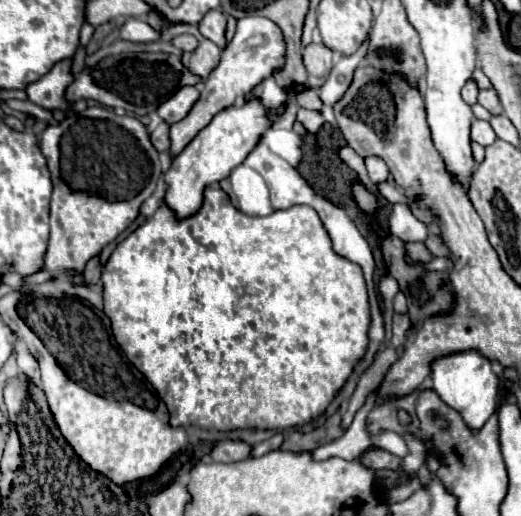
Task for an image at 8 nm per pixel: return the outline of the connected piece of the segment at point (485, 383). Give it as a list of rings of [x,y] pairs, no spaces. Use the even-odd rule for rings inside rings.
[[[464,350],[454,352],[448,356],[440,356],[430,364],[430,380],[432,388],[438,392],[438,396],[454,410],[462,414],[466,424],[474,430],[482,428],[484,422],[494,414],[496,400],[498,400],[498,386],[500,378],[492,370],[492,362],[486,356],[480,356],[476,350]]]

